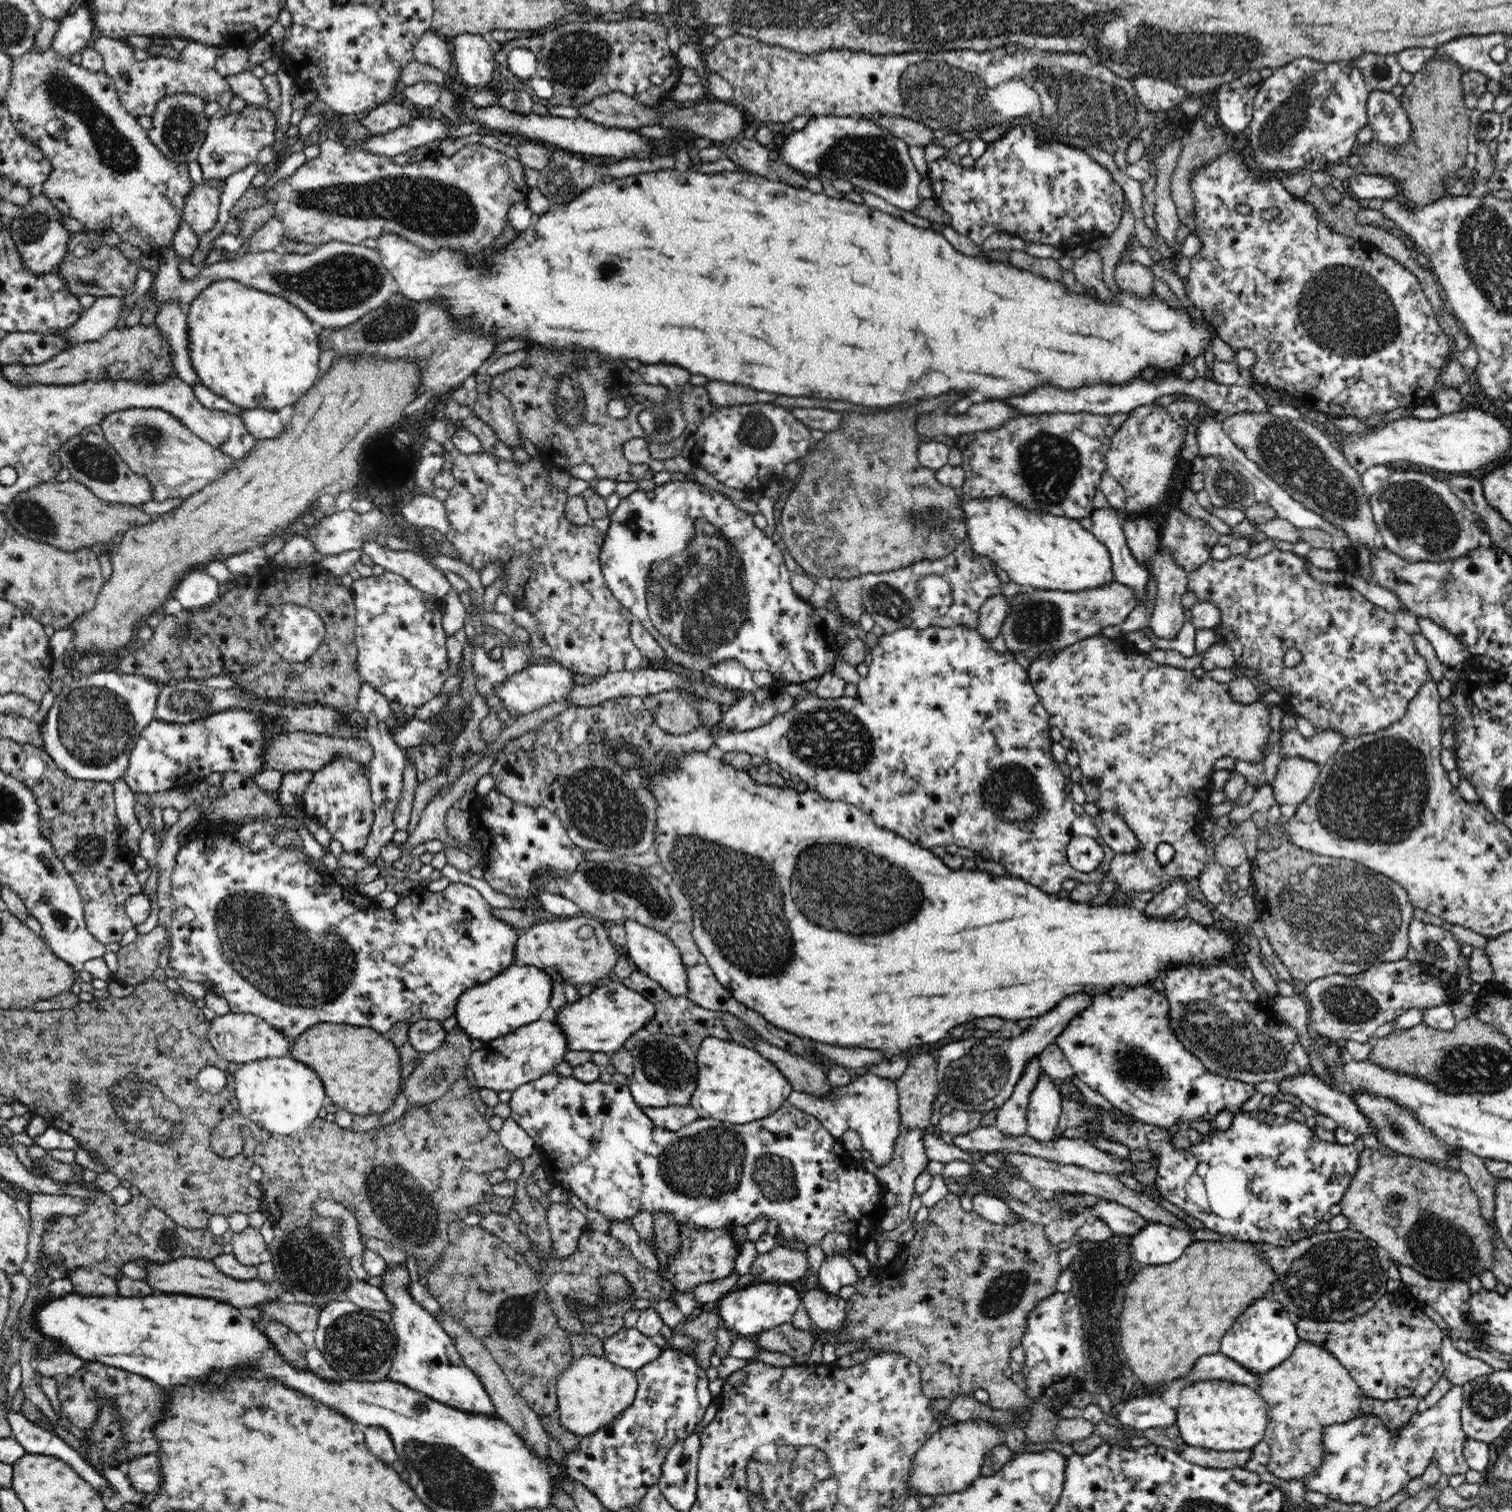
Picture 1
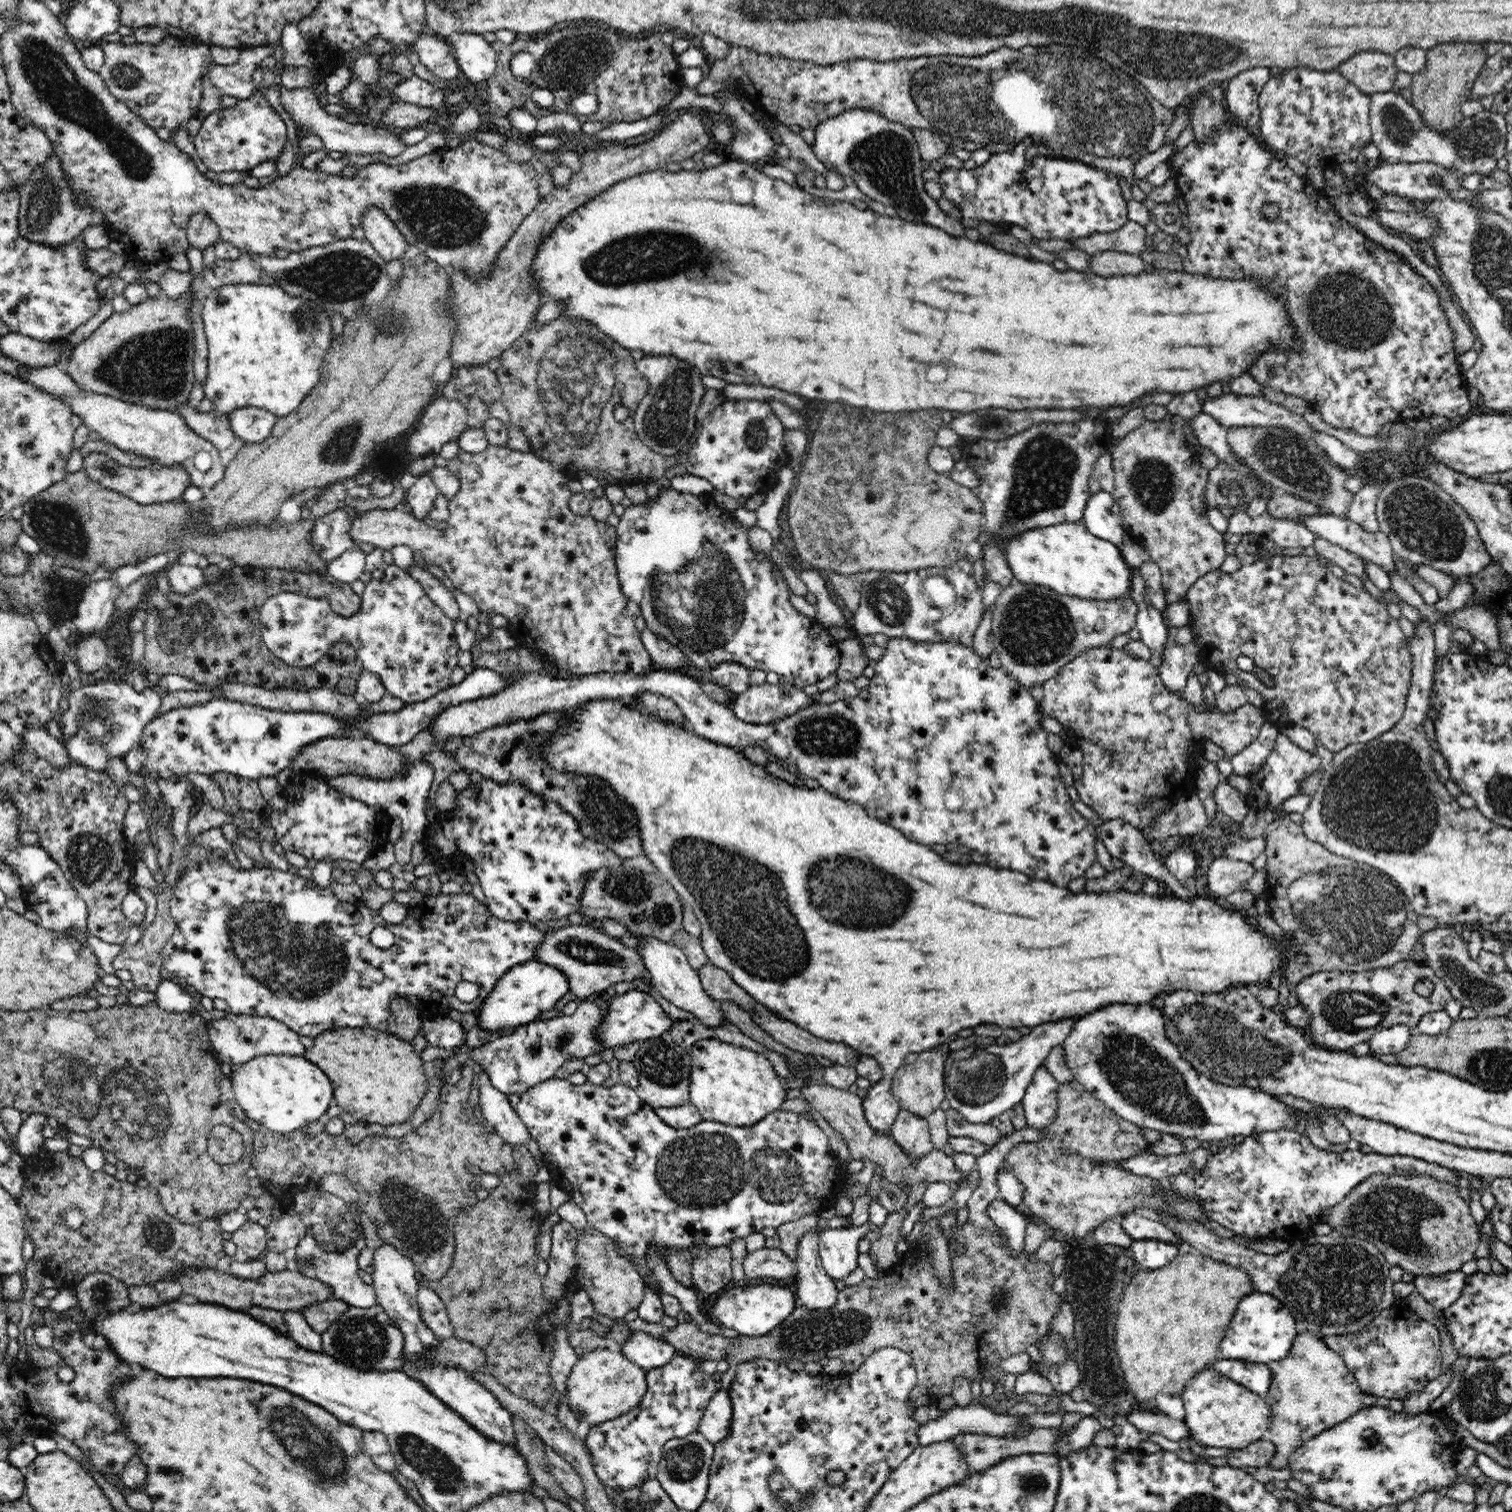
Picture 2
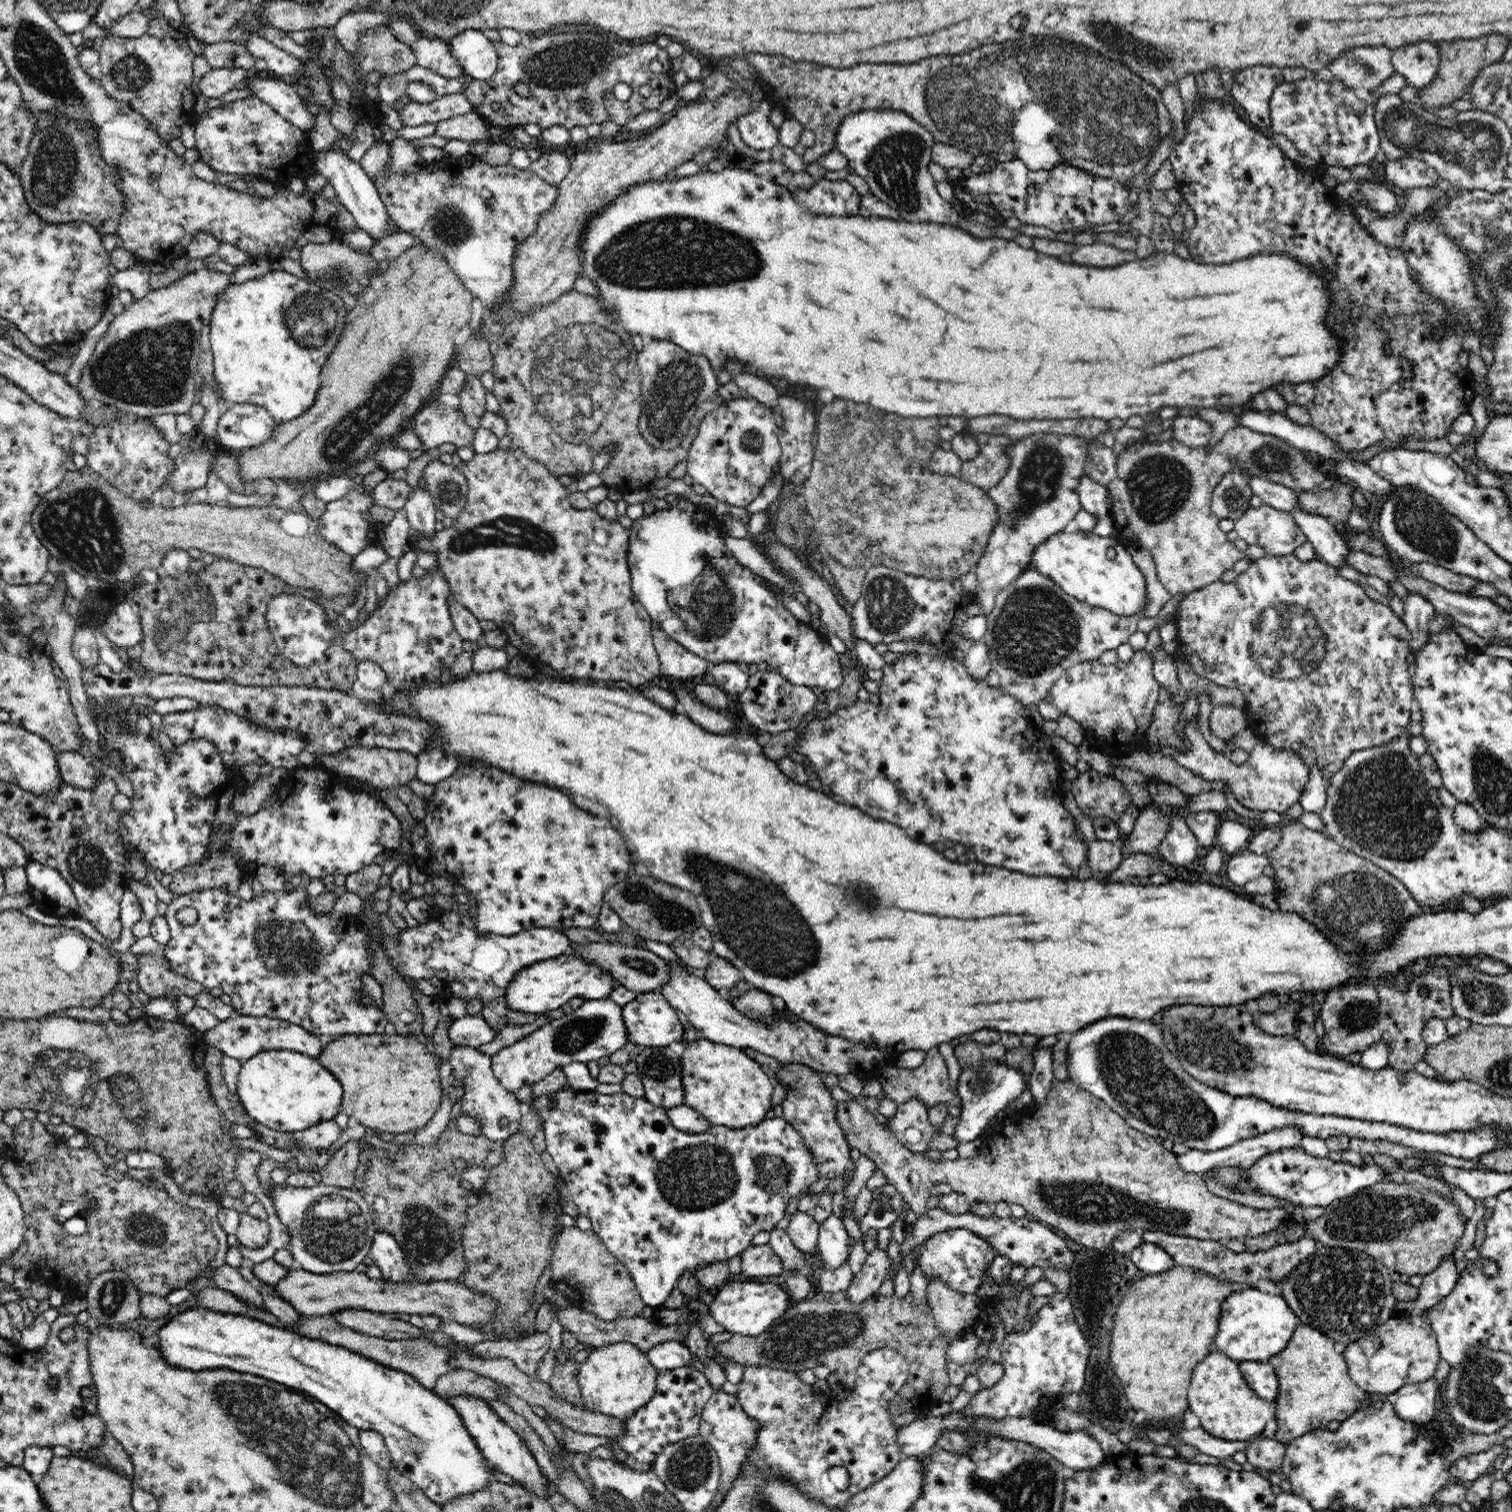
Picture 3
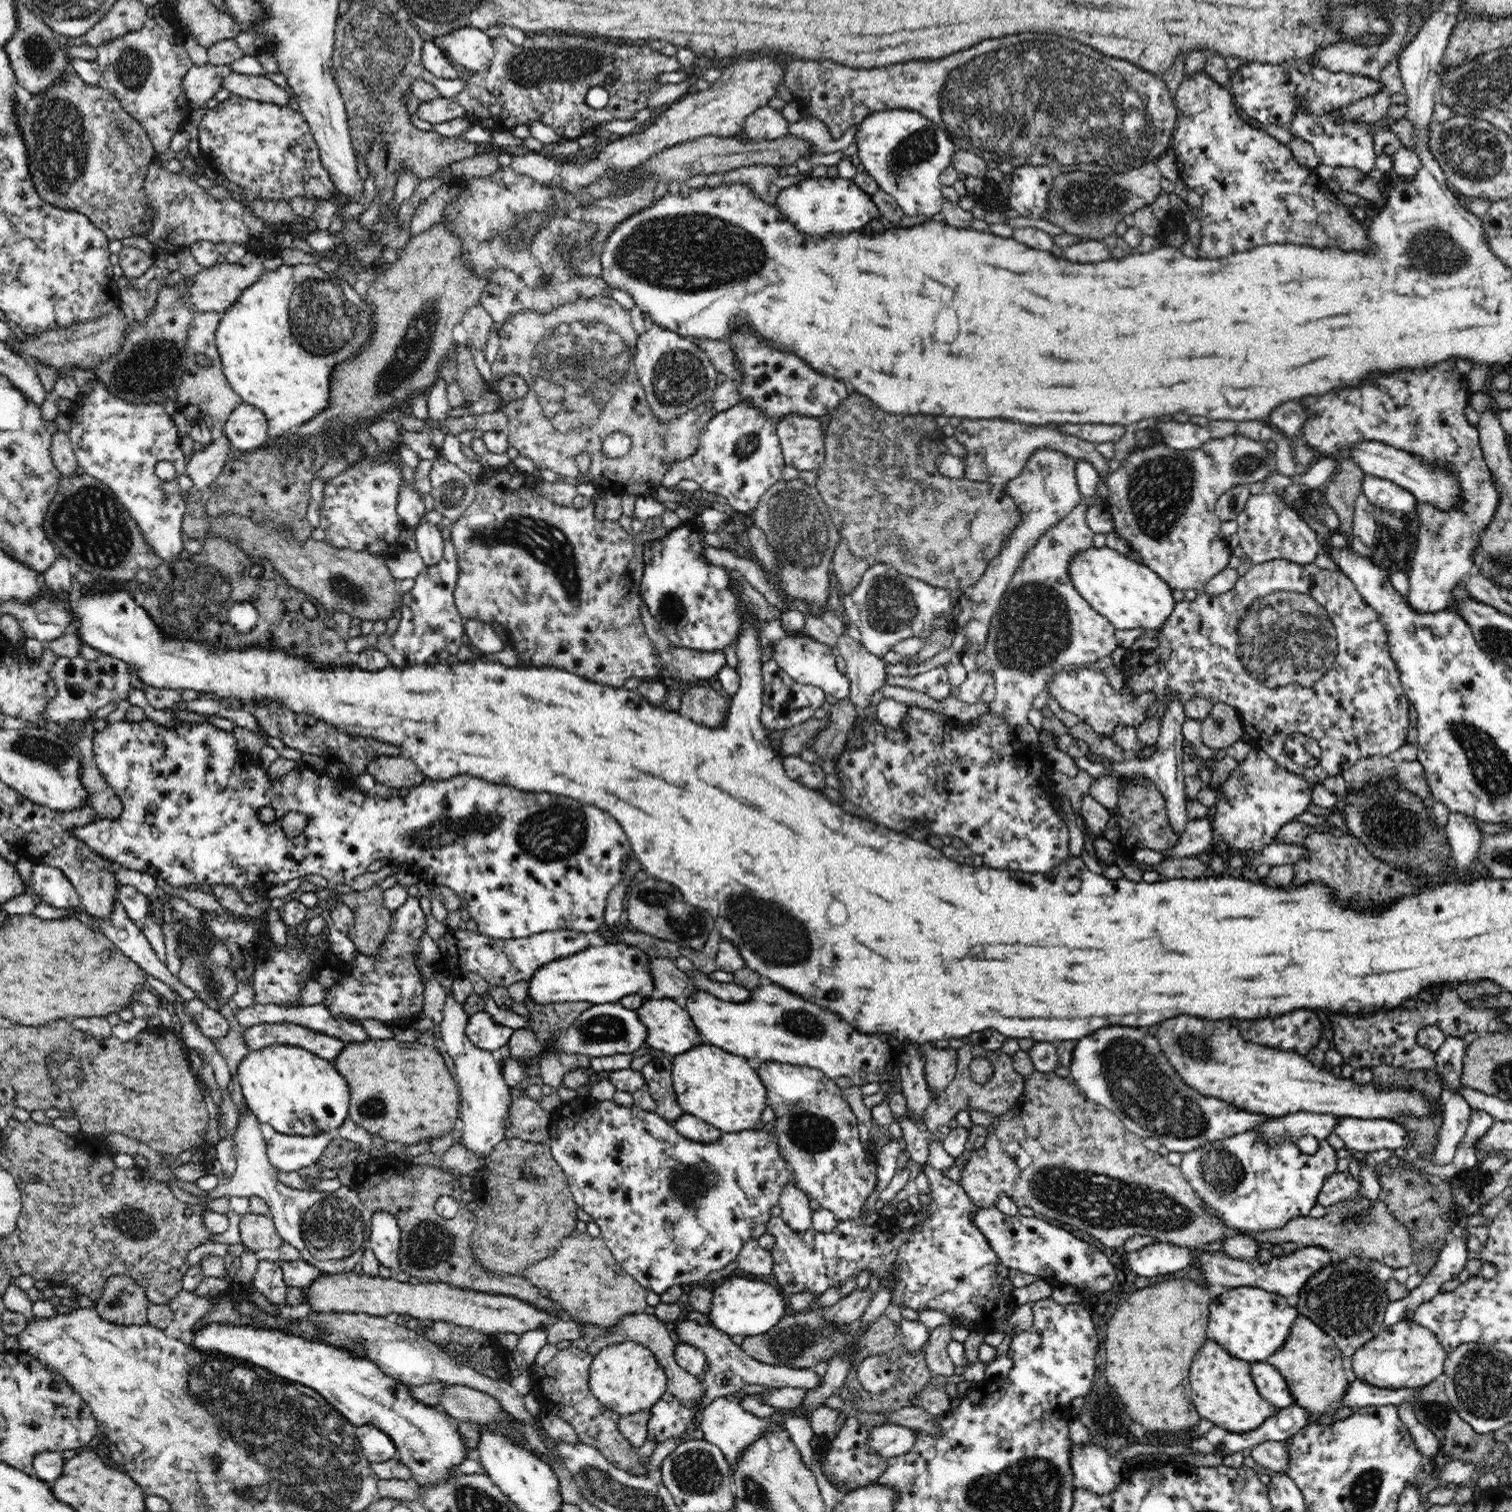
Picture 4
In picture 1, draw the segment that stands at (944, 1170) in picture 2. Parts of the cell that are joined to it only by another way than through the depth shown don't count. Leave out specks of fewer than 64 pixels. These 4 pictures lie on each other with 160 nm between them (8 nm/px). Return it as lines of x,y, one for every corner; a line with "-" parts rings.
757,1034
748,1045
780,1068
780,1073
790,1082
794,1092
812,1094
817,1098
830,1096
832,1084
814,1057
796,1055
778,1046
772,1046
770,1042
764,1040

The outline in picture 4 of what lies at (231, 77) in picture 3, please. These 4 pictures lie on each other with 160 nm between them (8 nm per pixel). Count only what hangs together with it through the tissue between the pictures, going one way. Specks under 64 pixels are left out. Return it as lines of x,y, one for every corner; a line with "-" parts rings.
210,63
190,67
182,78
182,89
192,108
198,109
204,106
210,98
214,98
214,94
222,88
224,78
232,71
229,66
214,66

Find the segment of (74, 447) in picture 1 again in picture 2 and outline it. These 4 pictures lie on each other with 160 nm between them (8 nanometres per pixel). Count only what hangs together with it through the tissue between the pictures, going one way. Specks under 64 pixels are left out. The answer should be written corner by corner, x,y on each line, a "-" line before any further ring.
100,452
86,454
83,457
83,469
92,482
97,482
106,490
123,494
138,504
150,505
180,500
184,490
191,485
189,474
181,465
132,468
120,465
108,454

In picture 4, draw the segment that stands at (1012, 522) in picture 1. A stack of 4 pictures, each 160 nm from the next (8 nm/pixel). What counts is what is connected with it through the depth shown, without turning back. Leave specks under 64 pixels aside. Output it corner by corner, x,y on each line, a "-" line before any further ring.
1093,544
1077,552
1069,562
1069,575
1082,599
1117,630
1140,628
1160,632
1176,608
1173,590
1150,567
1107,545
1096,548

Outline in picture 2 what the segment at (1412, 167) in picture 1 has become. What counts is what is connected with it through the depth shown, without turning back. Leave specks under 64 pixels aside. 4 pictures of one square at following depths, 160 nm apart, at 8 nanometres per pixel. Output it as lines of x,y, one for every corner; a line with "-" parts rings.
1487,42
1444,43
1426,50
1425,67
1411,80
1411,105
1422,115
1424,125
1438,133
1448,133
1464,120
1462,104
1471,99
1472,85
1490,57
1486,45

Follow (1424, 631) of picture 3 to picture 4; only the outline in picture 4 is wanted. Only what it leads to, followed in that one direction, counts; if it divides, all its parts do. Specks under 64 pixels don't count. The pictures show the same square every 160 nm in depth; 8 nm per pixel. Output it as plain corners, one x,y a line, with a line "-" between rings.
1444,360
1438,366
1430,366
1422,370
1396,370
1386,376
1384,374
1370,376
1361,385
1349,387
1334,390
1322,396
1308,396
1299,400
1306,410
1313,412
1301,428
1303,442
1324,454
1336,454
1340,450
1345,452
1346,448
1352,448
1358,442
1383,442
1410,452
1428,463
1438,463
1458,475
1460,506
1456,510
1442,512
1427,502
1418,503
1416,508
1418,540
1414,548
1412,568
1408,574
1410,592
1406,596
1406,601
1418,613
1441,612
1448,609
1451,593
1468,576
1478,554
1484,530
1494,518
1499,501
1499,494
1491,481
1491,474
1482,454
1478,429
1476,425
1470,425
1464,415
1472,394
1467,386
1467,378
1462,372
1458,372
1458,366
1454,360

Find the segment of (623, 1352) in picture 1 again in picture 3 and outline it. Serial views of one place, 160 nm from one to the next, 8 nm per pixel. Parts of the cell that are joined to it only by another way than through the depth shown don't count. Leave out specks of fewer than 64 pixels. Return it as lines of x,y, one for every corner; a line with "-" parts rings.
663,1342
646,1351
646,1357
657,1371
674,1370
692,1364
692,1353
684,1343

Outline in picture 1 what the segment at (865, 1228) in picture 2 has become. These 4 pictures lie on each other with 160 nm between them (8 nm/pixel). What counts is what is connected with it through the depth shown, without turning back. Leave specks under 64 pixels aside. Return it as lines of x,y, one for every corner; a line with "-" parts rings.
848,1254
826,1256
818,1270
817,1284
828,1294
838,1294
842,1286
854,1285
858,1280
858,1273

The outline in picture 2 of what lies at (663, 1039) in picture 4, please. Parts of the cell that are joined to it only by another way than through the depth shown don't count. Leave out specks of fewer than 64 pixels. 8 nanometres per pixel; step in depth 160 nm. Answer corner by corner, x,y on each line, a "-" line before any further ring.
632,987
624,994
615,993
613,997
606,998
606,1001
608,1003
606,1016
593,1030
597,1040
605,1048
658,1038
669,1032
670,1027
674,1025
661,1004
658,1004
647,992
639,991
636,988

